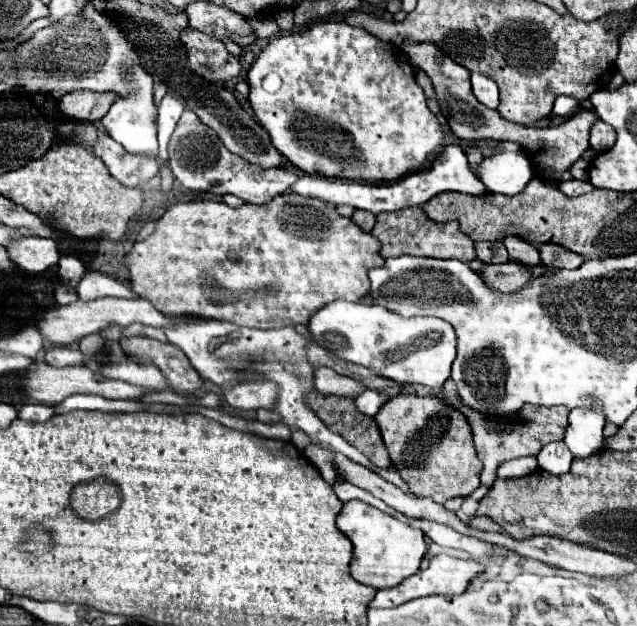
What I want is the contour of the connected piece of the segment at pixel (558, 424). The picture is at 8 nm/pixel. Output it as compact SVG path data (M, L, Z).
M438 392L436 398L444 400L448 406L456 408L458 412L462 412L468 418L468 424L474 432L474 446L478 452L480 462L484 464L482 472L480 472L480 480L486 486L492 486L496 480L496 470L502 462L514 460L514 458L522 458L522 456L536 456L544 444L554 442L554 440L562 440L566 434L566 424L568 424L568 414L570 410L564 406L556 406L556 408L538 408L538 406L522 406L522 410L518 414L510 416L486 416L482 412L476 412L474 408L466 406L458 394L454 396L446 396L444 392Z

